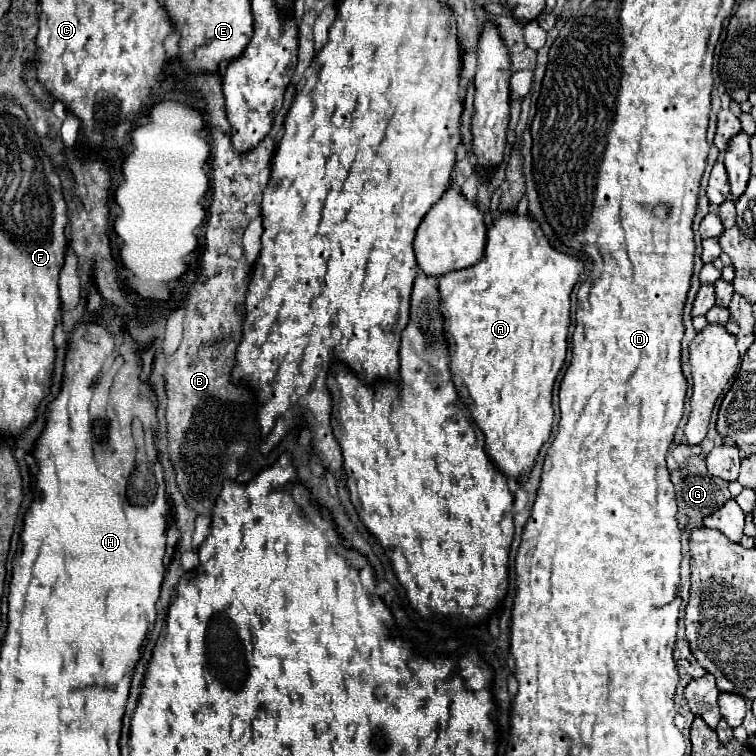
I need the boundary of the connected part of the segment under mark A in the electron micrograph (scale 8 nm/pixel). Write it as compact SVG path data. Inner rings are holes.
M515 212L503 214L499 216L493 226L487 230L487 246L485 246L485 256L471 268L465 270L457 270L457 272L449 272L445 276L439 278L439 294L441 294L441 312L443 312L443 334L447 336L447 346L451 352L451 378L455 382L455 388L459 392L459 398L463 400L463 392L469 394L469 398L473 402L465 402L475 424L483 430L485 434L485 448L487 448L487 456L491 456L493 464L499 466L499 472L503 472L507 478L513 480L521 480L523 476L527 476L537 460L537 454L541 450L541 446L547 442L549 434L551 434L551 426L553 426L553 406L551 406L551 392L553 392L553 384L555 378L559 374L559 370L565 364L565 356L567 356L567 334L569 334L569 306L571 306L571 292L575 282L579 280L583 272L583 262L577 258L569 258L567 254L561 254L557 250L553 250L547 242L547 238L543 236L539 224L529 218L529 216L517 216Z

